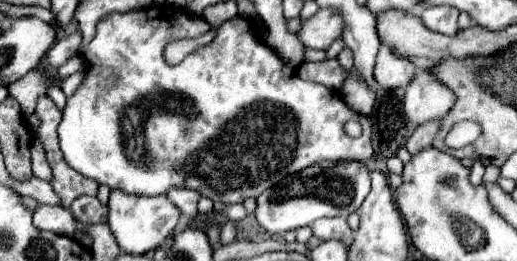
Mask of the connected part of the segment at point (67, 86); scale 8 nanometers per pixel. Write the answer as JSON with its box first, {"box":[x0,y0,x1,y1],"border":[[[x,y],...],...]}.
{"box":[60,72,84,98],"border":[[[76,72],[76,74],[72,74],[70,78],[62,80],[62,82],[60,82],[60,88],[62,88],[62,92],[66,94],[66,98],[70,98],[70,96],[80,88],[82,82],[84,82],[84,74],[82,74],[82,72]]]}

